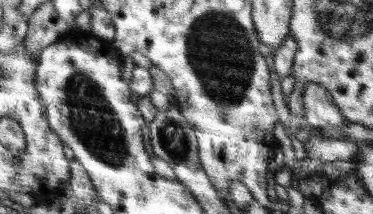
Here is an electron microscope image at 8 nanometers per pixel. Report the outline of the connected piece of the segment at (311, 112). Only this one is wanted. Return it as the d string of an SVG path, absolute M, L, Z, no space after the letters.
M308 83L303 87L301 105L306 124L320 130L324 136L341 138L338 133L340 126L346 126L348 122L334 104L333 97L324 87L316 83Z

